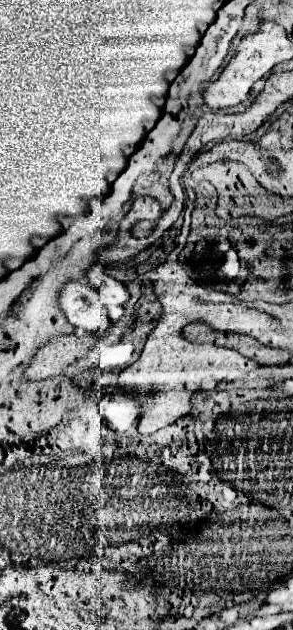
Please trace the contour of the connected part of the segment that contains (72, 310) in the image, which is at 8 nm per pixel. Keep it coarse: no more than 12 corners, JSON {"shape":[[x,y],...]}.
{"shape":[[64,283],[58,305],[76,329],[108,329],[92,285]]}

